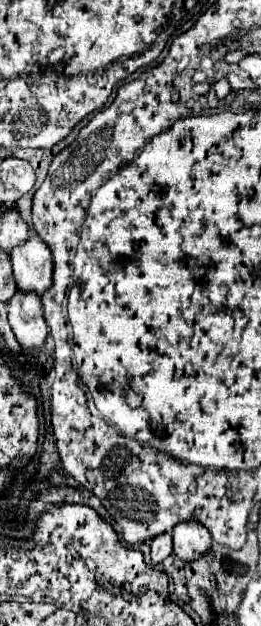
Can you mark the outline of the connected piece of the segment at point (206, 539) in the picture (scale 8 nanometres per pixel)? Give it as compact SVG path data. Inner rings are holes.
M196 520L180 522L172 530L172 538L174 538L174 554L186 562L200 558L212 544L212 536Z

